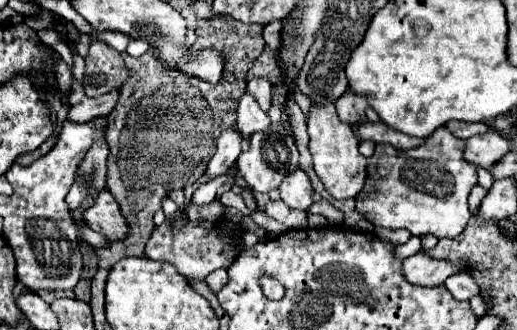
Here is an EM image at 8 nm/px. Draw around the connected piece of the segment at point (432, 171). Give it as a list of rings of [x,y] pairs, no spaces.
[[[445,126],[435,130],[435,134],[431,134],[423,146],[407,152],[407,156],[403,156],[403,152],[391,146],[379,144],[377,152],[369,158],[369,166],[367,166],[369,178],[365,180],[365,186],[357,196],[357,212],[369,216],[373,226],[391,228],[391,230],[405,228],[413,236],[433,234],[437,238],[443,236],[453,238],[461,234],[463,228],[467,226],[467,220],[471,218],[467,198],[471,188],[477,186],[477,170],[463,158],[463,150],[465,150],[465,140],[455,138]]]

